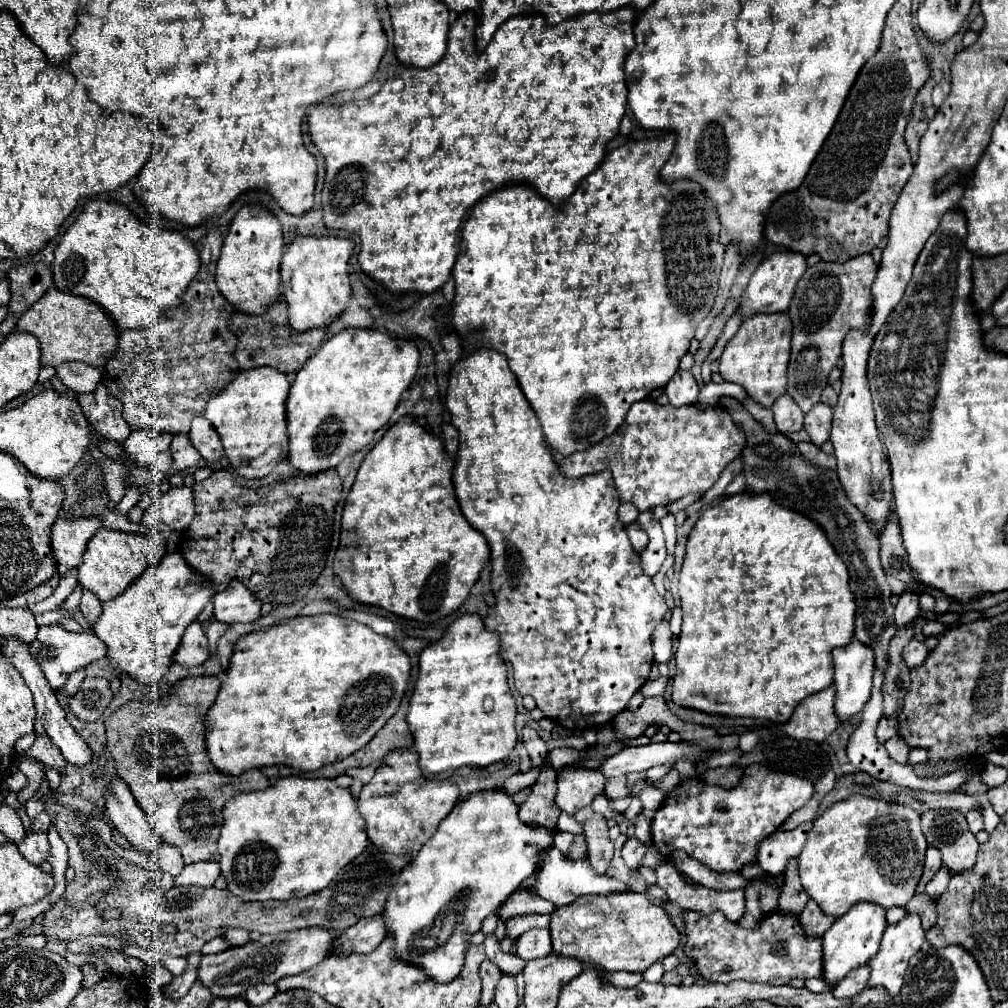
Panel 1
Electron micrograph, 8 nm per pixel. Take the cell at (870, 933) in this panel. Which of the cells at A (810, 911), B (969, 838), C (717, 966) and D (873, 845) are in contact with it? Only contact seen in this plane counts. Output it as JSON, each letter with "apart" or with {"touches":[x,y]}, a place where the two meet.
{"A":{"touches":[828,928]},"B":"apart","C":{"touches":[821,957]},"D":{"touches":[862,901]}}

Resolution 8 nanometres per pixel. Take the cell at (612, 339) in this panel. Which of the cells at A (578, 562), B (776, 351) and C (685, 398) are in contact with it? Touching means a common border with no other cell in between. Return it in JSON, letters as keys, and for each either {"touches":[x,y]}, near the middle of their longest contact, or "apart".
{"A":{"touches":[521,390]},"B":"apart","C":{"touches":[671,377]}}

